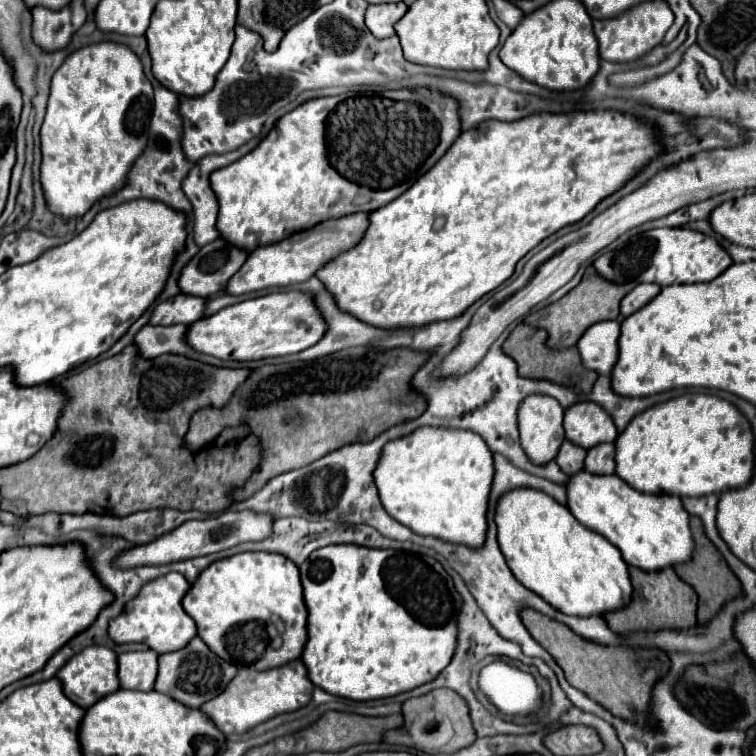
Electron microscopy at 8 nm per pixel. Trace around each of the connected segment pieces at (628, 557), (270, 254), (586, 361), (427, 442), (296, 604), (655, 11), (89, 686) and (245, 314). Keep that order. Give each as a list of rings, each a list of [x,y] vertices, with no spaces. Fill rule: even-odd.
[[[579,471],[569,479],[567,497],[567,507],[575,519],[613,543],[627,565],[651,573],[655,569],[667,569],[667,565],[687,563],[687,559],[693,557],[695,543],[689,529],[689,513],[683,509],[679,497],[639,493],[617,475],[601,477],[587,471]]]
[[[355,213],[355,215],[341,217],[341,219],[323,221],[311,229],[293,233],[291,237],[287,237],[279,243],[259,247],[247,257],[247,261],[243,263],[239,273],[235,273],[235,277],[231,277],[225,293],[227,295],[245,295],[245,293],[261,291],[267,287],[287,287],[287,285],[303,283],[309,277],[313,277],[315,271],[321,269],[327,261],[331,261],[339,253],[351,249],[353,245],[357,245],[359,239],[363,237],[365,229],[367,229],[367,213]]]
[[[599,321],[591,325],[577,343],[583,367],[609,375],[617,361],[617,337],[619,337],[619,321]]]
[[[417,429],[385,445],[373,477],[381,503],[393,519],[423,537],[431,535],[453,545],[481,549],[489,527],[487,507],[493,473],[493,453],[477,433]]]
[[[239,553],[211,563],[191,583],[189,593],[183,597],[185,613],[195,619],[197,635],[203,643],[223,661],[233,661],[237,667],[251,667],[257,663],[259,671],[285,665],[299,659],[303,653],[303,625],[307,641],[307,609],[303,603],[303,587],[299,581],[297,565],[275,553]]]
[[[647,1],[643,5],[635,5],[631,11],[615,19],[593,21],[601,59],[613,61],[613,63],[629,63],[629,61],[643,57],[645,53],[649,53],[653,47],[657,47],[663,41],[667,29],[673,25],[673,19],[675,17],[667,1]]]
[[[91,645],[73,655],[55,675],[61,685],[63,693],[79,707],[89,709],[93,703],[97,703],[101,697],[109,695],[111,691],[119,689],[119,679],[117,679],[117,655],[115,651],[101,647],[101,645]]]
[[[279,291],[247,299],[217,311],[213,317],[191,323],[185,333],[185,343],[189,343],[193,351],[221,361],[259,361],[299,353],[315,345],[325,329],[325,321],[321,319],[311,295],[301,291]]]

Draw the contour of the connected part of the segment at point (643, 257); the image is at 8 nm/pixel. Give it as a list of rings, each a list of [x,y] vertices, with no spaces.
[[[651,229],[633,235],[621,247],[599,255],[593,263],[595,271],[611,283],[657,283],[661,287],[673,283],[703,283],[721,275],[731,265],[729,253],[719,247],[713,237],[691,229]]]

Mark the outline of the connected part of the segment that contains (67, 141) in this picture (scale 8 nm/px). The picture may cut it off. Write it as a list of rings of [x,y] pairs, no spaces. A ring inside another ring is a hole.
[[[97,43],[71,53],[55,71],[51,95],[41,127],[41,187],[51,213],[67,219],[81,217],[87,209],[127,185],[131,165],[147,147],[147,127],[153,107],[153,87],[137,55],[117,43]]]

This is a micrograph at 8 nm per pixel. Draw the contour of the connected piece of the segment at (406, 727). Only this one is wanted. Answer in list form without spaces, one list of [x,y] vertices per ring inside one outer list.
[[[435,689],[423,697],[407,699],[401,705],[401,713],[403,713],[403,725],[393,731],[387,731],[383,735],[385,743],[413,747],[425,753],[455,753],[477,739],[469,719],[467,703],[451,689]]]

